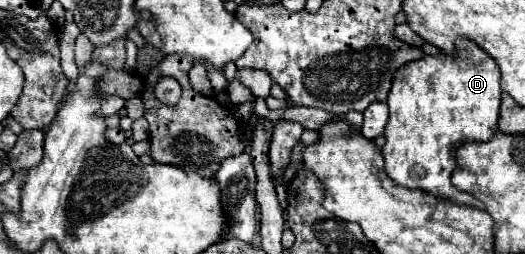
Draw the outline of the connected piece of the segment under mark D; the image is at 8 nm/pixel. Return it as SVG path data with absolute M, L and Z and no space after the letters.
M457 38L457 52L455 54L439 54L439 56L423 56L415 62L405 64L403 68L393 74L393 86L389 90L387 106L389 106L389 122L385 126L385 170L395 184L407 188L419 188L431 192L437 198L447 198L457 204L469 204L481 208L471 194L457 190L451 184L451 172L455 170L455 156L453 144L463 142L487 142L497 132L497 118L499 118L499 104L501 104L501 88L499 88L499 66L495 60L481 50L469 38Z

